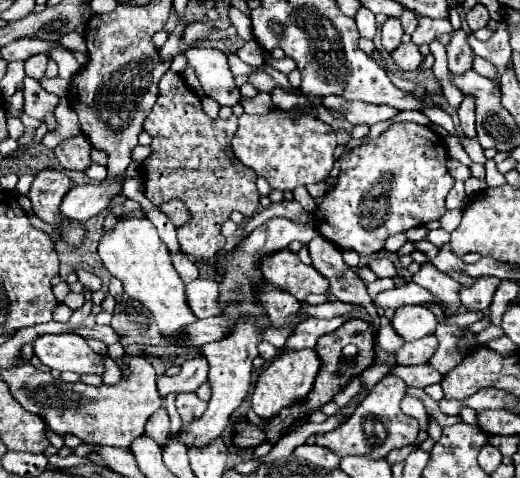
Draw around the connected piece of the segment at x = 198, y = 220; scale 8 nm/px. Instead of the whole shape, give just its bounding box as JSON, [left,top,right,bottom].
[142,70,258,260]

